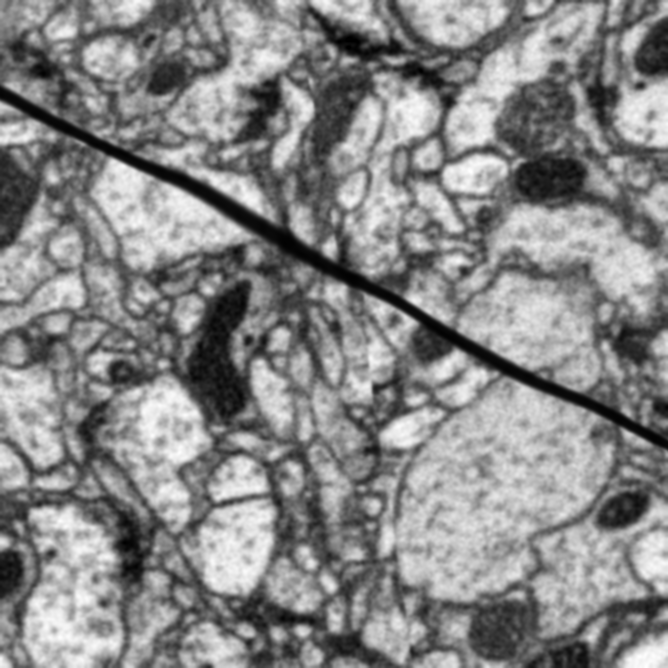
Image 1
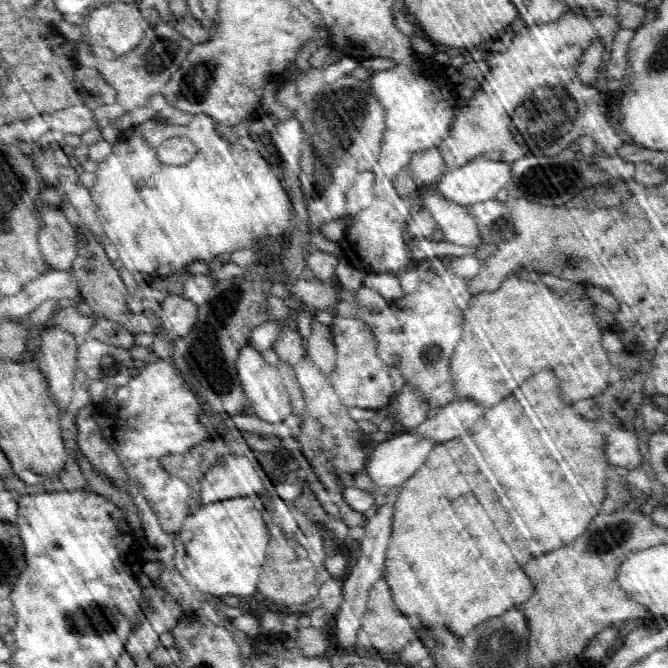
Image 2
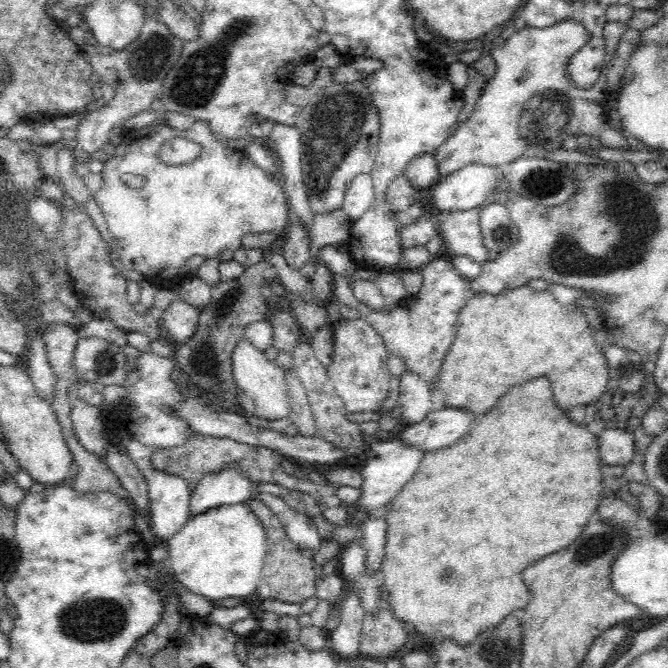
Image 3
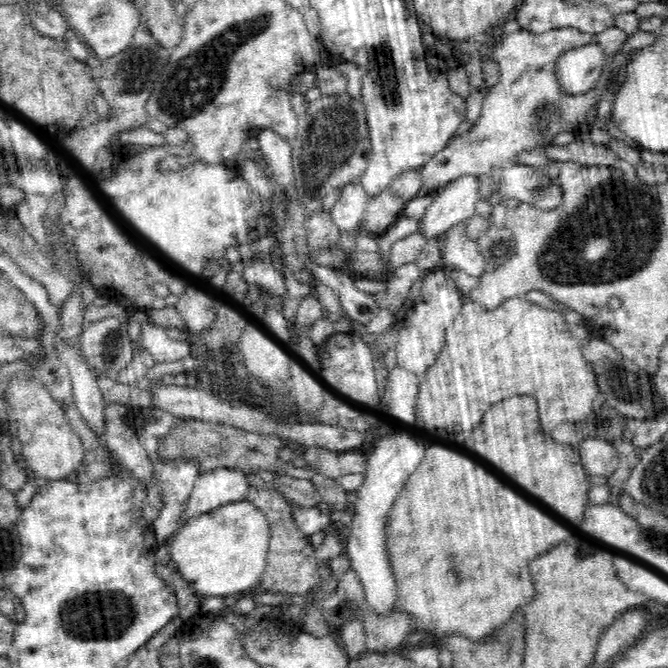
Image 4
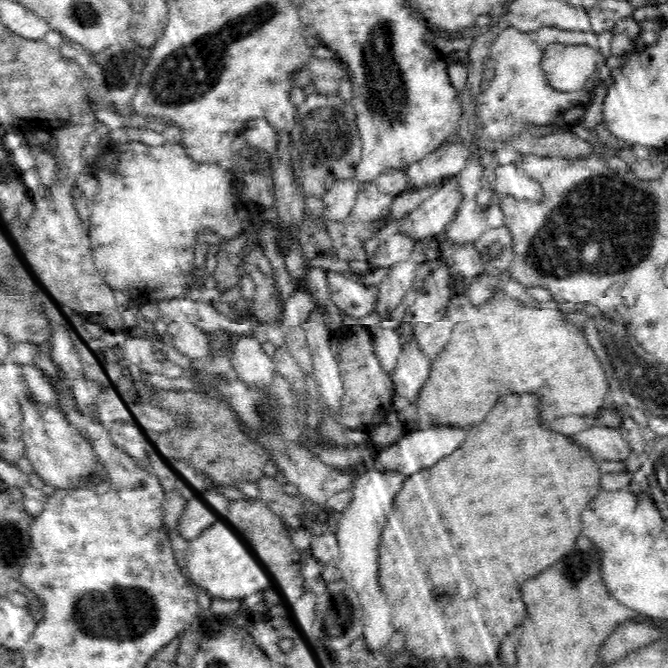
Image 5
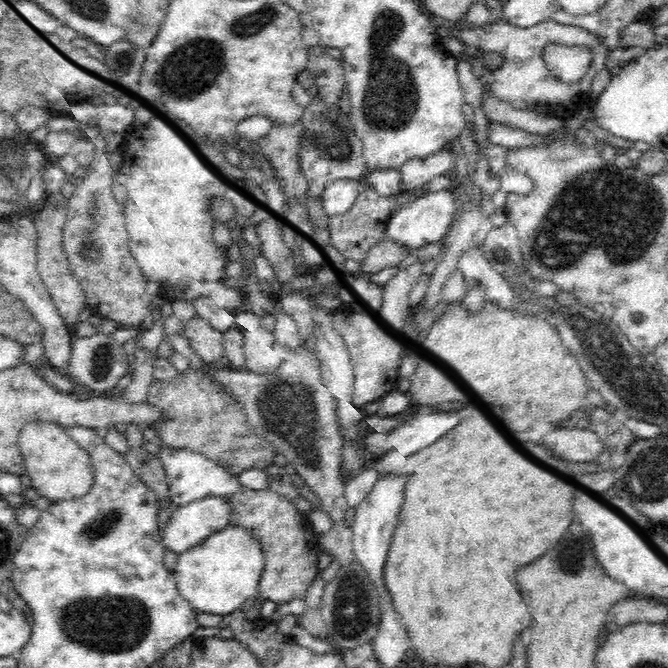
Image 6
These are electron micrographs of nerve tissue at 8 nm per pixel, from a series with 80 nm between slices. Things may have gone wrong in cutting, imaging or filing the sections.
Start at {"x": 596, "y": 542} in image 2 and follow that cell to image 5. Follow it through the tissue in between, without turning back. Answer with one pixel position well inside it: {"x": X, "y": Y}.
{"x": 571, "y": 615}

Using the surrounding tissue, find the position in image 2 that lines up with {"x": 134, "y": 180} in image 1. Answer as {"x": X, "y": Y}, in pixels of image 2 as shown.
{"x": 125, "y": 182}

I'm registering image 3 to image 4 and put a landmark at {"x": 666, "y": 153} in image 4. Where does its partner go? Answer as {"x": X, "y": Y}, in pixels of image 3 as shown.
{"x": 667, "y": 150}

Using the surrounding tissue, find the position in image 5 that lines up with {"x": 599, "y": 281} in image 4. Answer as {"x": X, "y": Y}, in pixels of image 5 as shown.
{"x": 591, "y": 276}

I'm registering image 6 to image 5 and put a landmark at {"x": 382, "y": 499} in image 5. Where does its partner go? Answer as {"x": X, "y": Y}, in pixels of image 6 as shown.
{"x": 398, "y": 489}

